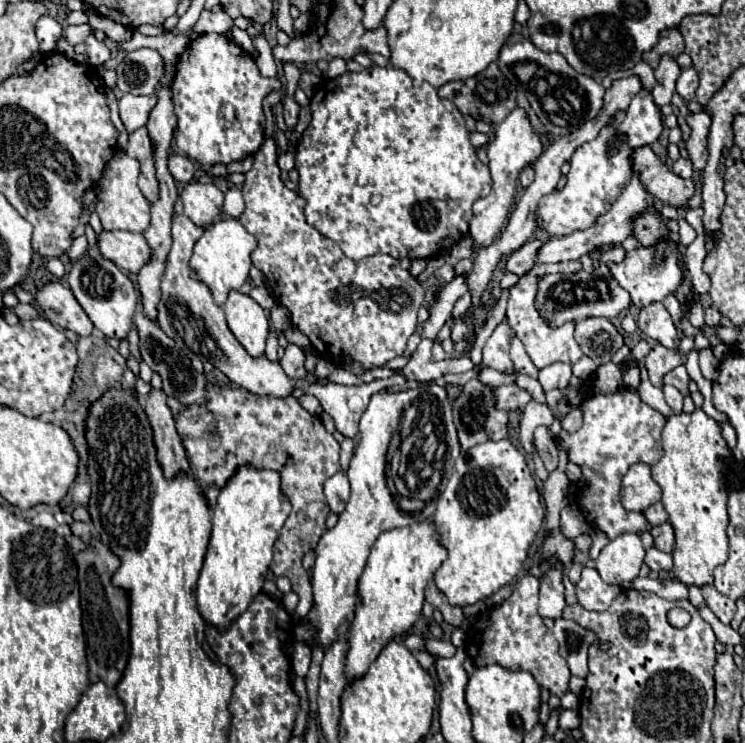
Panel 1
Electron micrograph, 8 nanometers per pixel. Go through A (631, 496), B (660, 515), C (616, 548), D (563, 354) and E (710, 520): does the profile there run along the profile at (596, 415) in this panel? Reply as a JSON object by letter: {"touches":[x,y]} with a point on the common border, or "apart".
{"A":{"touches":[620,487]},"B":{"touches":[646,518]},"C":{"touches":[625,532]},"D":"apart","E":{"touches":[661,443]}}

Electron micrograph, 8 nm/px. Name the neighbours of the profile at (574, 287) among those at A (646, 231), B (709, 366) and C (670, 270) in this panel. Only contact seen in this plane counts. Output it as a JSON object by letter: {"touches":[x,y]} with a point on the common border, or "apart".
{"A":"apart","B":"apart","C":{"touches":[620,285]}}

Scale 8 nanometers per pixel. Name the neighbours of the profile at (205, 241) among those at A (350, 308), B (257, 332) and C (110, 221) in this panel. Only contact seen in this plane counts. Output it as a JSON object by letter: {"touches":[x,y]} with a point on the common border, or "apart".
{"A":{"touches":[253,236]},"B":{"touches":[228,294]},"C":"apart"}

